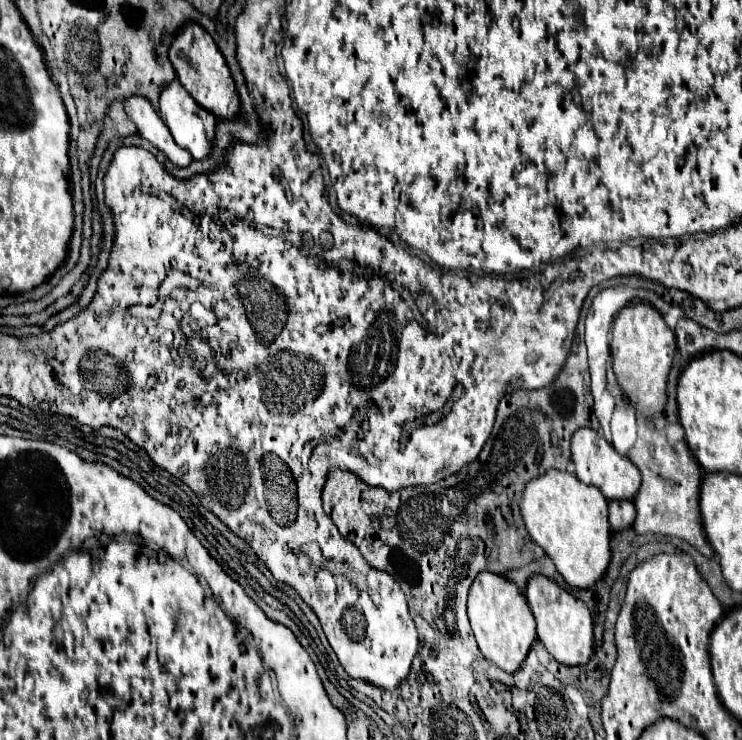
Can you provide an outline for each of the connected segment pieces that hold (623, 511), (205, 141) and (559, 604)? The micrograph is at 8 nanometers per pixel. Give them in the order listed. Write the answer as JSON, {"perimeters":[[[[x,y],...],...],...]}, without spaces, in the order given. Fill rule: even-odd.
{"perimeters":[[[[609,501],[609,523],[613,531],[629,527],[635,519],[635,507],[631,501]]],[[[171,81],[171,83],[167,83],[167,87],[161,87],[159,115],[163,117],[165,125],[169,127],[175,143],[179,143],[179,147],[187,149],[193,155],[193,159],[203,159],[209,155],[211,145],[213,145],[215,115],[211,111],[199,107],[195,103],[195,99],[191,95],[187,95],[187,91],[183,89],[183,85],[179,81]]],[[[533,575],[525,589],[525,599],[537,621],[537,637],[545,649],[565,665],[585,665],[593,653],[593,619],[589,609],[571,593],[543,575]]]]}

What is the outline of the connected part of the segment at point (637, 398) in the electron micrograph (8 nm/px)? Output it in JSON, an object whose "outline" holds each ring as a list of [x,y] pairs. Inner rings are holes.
{"outline":[[[631,301],[613,321],[611,329],[611,355],[613,369],[623,393],[635,403],[637,413],[653,419],[665,409],[667,401],[667,375],[677,351],[675,333],[663,321],[663,315],[645,301]]]}

